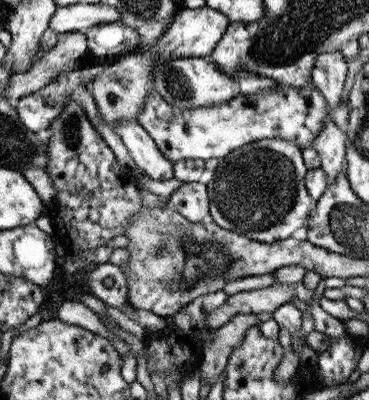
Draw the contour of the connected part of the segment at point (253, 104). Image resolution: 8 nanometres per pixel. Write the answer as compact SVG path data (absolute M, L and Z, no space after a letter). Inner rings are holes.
M278 83L275 89L258 91L256 95L238 93L225 103L197 109L177 109L152 89L141 110L139 124L150 134L161 154L176 163L188 158L204 161L223 158L243 145L268 138L292 140L304 149L322 132L330 107L314 83L300 89Z

